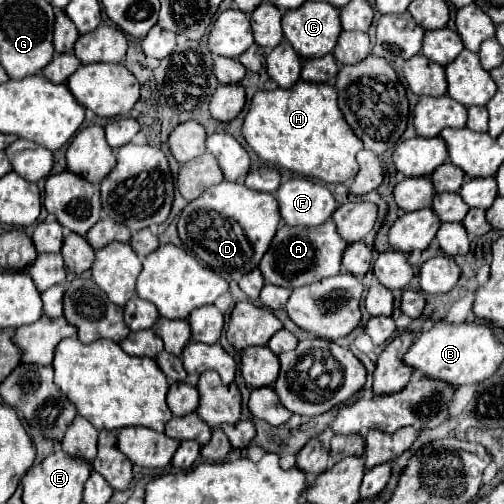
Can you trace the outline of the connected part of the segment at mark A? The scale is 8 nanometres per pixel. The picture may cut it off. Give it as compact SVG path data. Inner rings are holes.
M332 220L320 224L318 228L290 228L288 224L280 224L268 252L260 260L260 272L268 284L276 284L282 288L296 288L318 282L328 276L336 276L340 272L340 260L346 242L338 236Z

